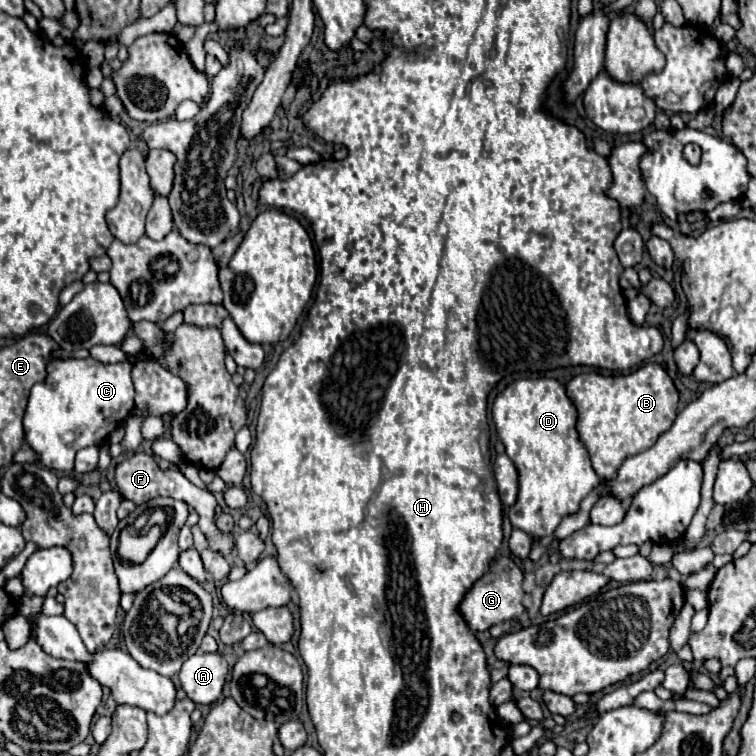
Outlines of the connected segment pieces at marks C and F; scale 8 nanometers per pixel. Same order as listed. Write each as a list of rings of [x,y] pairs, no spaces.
[[[66,358],[52,360],[48,364],[48,376],[44,382],[34,384],[28,398],[28,408],[24,416],[24,434],[26,442],[34,452],[38,452],[40,462],[56,472],[72,472],[74,456],[78,448],[100,444],[112,428],[116,428],[134,408],[134,384],[130,378],[132,362],[102,364],[94,358]]]
[[[134,452],[132,456],[124,458],[120,464],[116,464],[114,468],[114,480],[118,484],[118,490],[122,494],[122,498],[132,500],[136,506],[156,498],[156,496],[170,496],[170,498],[180,498],[184,500],[188,506],[194,506],[194,510],[200,514],[200,530],[206,534],[210,548],[218,550],[220,554],[228,554],[234,546],[234,536],[232,534],[222,534],[216,526],[214,526],[214,508],[216,508],[216,498],[212,492],[200,490],[196,488],[176,466],[170,466],[166,470],[160,468],[160,464],[156,462],[156,458],[152,454],[146,452]]]

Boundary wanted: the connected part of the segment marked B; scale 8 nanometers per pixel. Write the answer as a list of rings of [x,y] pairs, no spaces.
[[[646,362],[638,370],[620,376],[604,376],[598,372],[578,374],[568,382],[566,390],[580,414],[580,440],[588,448],[594,472],[602,480],[612,478],[628,456],[650,448],[674,424],[678,414],[680,394],[668,372],[656,362]]]

